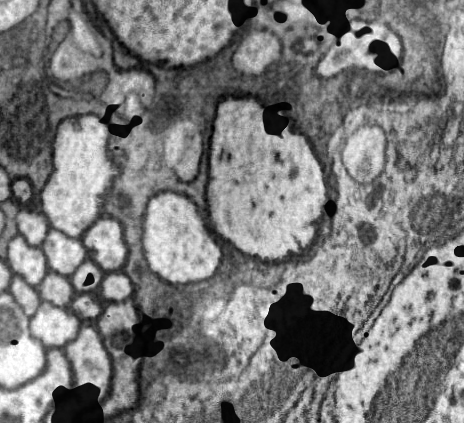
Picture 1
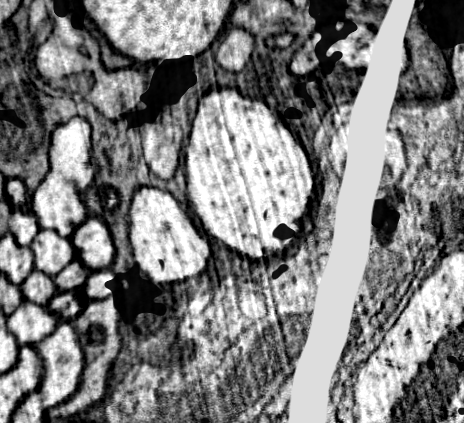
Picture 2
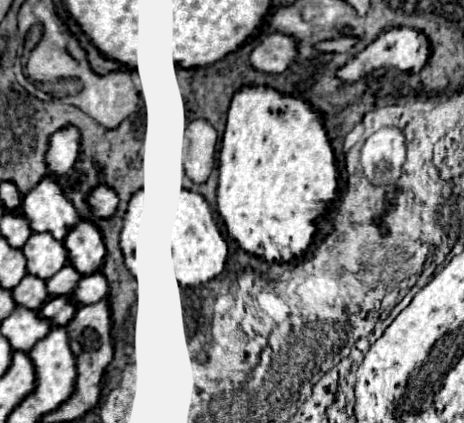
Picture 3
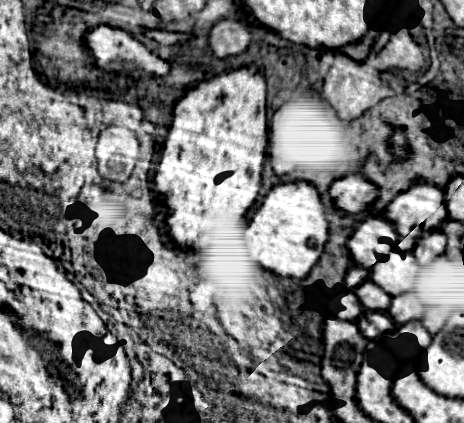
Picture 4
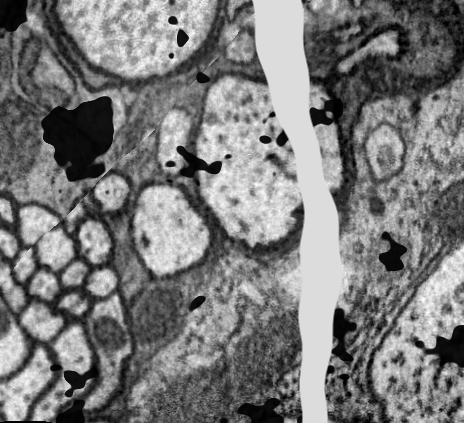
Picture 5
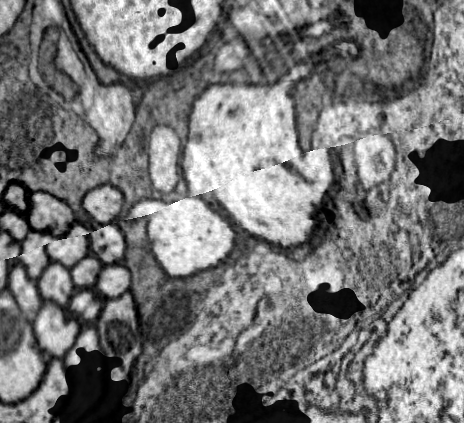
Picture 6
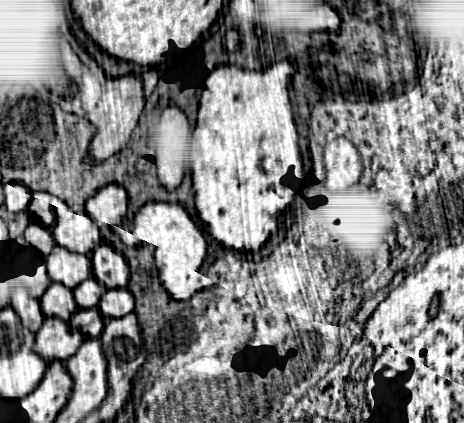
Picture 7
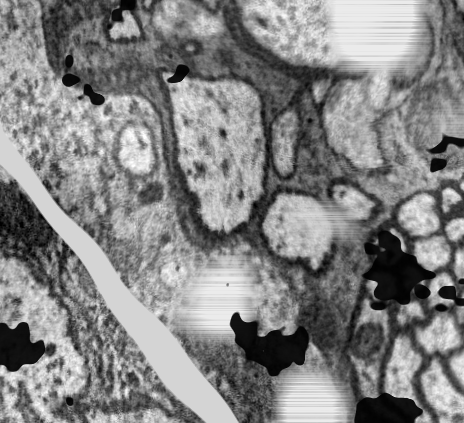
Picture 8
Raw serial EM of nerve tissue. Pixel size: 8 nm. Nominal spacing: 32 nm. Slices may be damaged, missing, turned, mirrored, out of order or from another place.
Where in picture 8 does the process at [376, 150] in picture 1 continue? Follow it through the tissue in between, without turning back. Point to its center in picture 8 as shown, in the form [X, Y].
[135, 155]

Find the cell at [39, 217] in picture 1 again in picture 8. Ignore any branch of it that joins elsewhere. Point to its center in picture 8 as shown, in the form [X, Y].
[456, 229]

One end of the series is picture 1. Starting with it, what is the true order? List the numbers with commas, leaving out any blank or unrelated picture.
1, 2, 3, 4, 5, 6, 7, 8

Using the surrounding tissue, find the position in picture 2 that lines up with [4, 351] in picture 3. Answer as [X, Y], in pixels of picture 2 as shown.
[9, 346]

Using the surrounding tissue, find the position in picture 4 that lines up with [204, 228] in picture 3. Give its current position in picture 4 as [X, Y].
[268, 218]

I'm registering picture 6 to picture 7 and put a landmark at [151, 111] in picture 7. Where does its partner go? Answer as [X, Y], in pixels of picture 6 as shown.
[141, 125]

